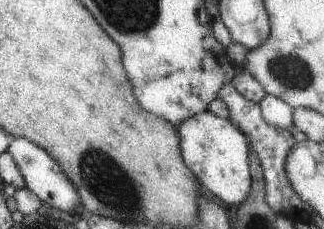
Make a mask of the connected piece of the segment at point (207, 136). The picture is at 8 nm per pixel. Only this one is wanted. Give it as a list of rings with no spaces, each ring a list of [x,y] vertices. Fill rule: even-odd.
[[[207,111],[181,122],[177,135],[181,160],[198,183],[225,205],[239,206],[251,190],[246,137],[228,119],[216,117]]]

